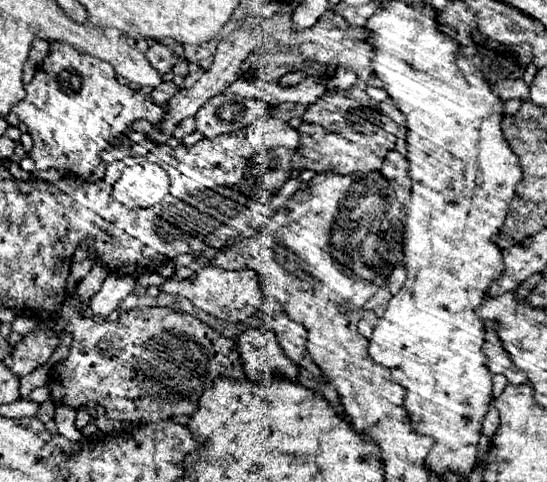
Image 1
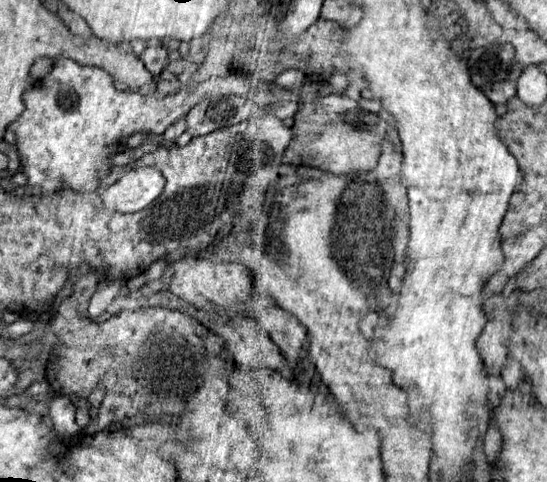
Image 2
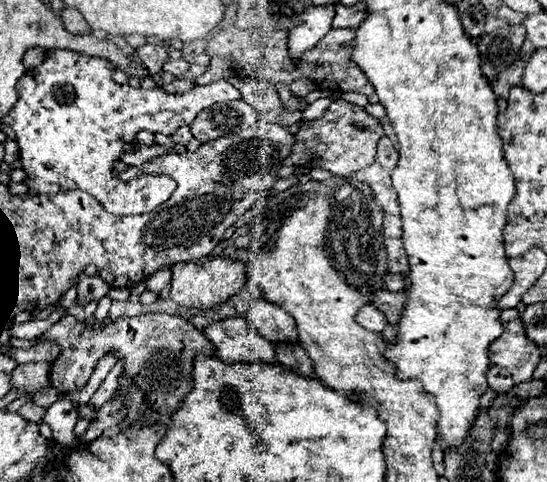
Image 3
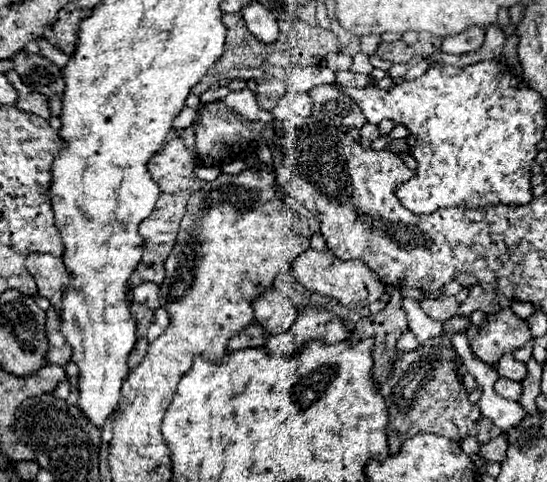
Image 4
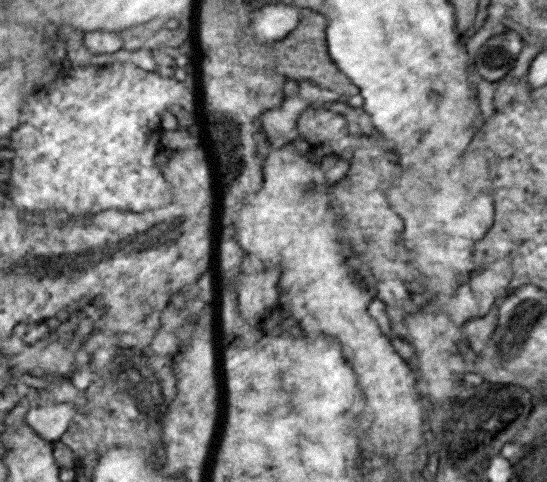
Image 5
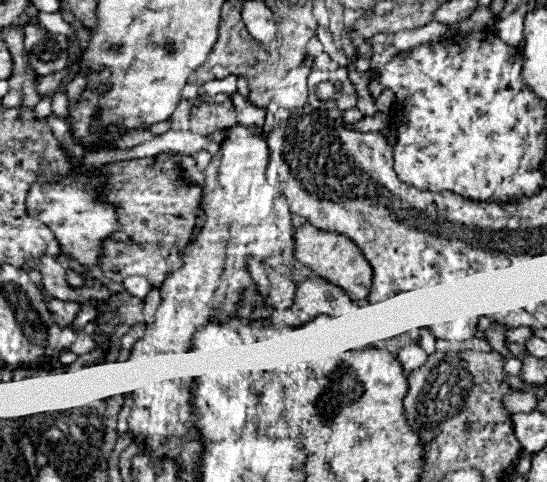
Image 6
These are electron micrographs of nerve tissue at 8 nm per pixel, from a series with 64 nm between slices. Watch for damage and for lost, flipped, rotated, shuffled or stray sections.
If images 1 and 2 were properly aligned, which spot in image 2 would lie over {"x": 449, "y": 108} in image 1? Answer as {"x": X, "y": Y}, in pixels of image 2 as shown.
{"x": 439, "y": 109}

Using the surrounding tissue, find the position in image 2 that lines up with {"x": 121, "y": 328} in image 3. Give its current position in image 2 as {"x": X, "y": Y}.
{"x": 117, "y": 326}

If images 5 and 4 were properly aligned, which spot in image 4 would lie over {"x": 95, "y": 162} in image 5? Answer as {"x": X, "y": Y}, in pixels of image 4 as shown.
{"x": 464, "y": 165}

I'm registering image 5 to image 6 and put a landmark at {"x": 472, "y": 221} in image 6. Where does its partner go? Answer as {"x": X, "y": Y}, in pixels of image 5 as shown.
{"x": 83, "y": 243}

